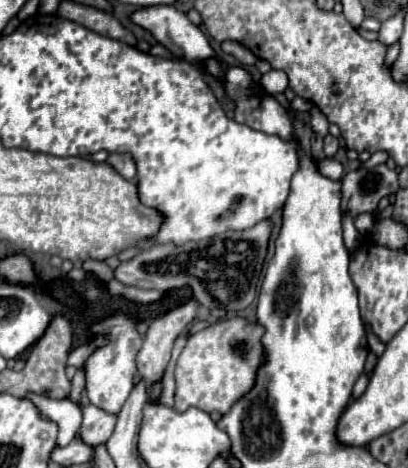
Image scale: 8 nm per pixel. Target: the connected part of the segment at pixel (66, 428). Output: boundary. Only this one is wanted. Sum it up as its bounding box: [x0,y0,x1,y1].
[29,394,81,446]

